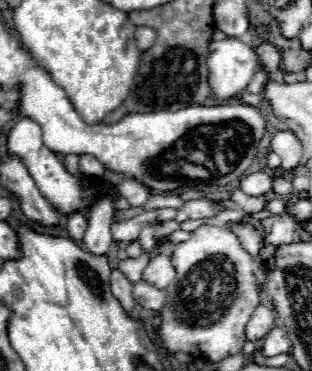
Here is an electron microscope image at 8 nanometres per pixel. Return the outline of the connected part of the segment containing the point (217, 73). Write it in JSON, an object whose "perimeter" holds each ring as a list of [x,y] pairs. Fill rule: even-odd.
{"perimeter":[[[232,37],[212,41],[208,55],[208,83],[212,95],[218,101],[228,101],[240,95],[258,67],[258,55],[250,45]]]}

